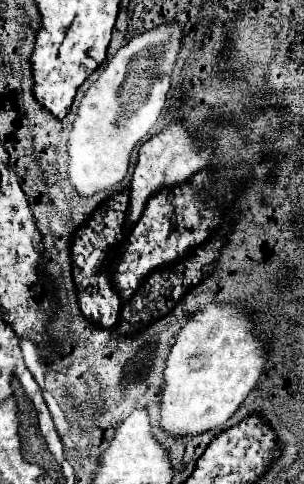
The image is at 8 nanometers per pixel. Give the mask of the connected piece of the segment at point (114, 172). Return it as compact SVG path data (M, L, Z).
M169 21L149 31L143 31L141 35L135 35L115 53L111 61L107 61L99 79L85 93L69 137L69 171L67 171L67 179L81 195L95 195L97 191L113 187L127 175L135 145L151 131L151 127L161 117L161 111L167 103L167 93L171 89L171 71L175 67L181 49L183 33L185 29L181 27L179 21Z

